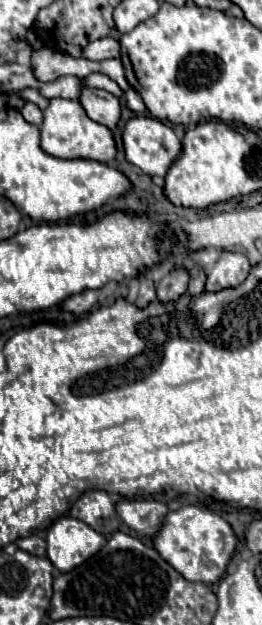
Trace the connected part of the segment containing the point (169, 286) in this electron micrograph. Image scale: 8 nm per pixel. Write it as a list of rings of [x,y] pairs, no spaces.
[[[172,270],[156,288],[158,300],[162,304],[174,302],[186,294],[186,286],[188,286],[188,272],[186,270]]]

